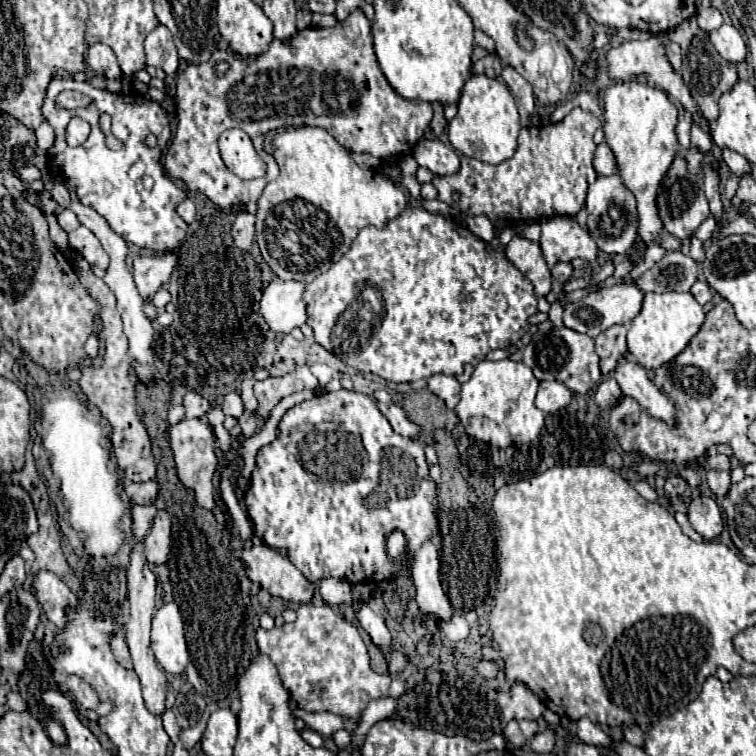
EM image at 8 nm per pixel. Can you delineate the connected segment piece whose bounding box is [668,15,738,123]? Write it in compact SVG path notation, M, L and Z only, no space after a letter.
M696 15L682 21L682 25L674 27L670 33L670 39L680 43L682 47L682 57L684 57L684 63L682 63L682 79L684 83L688 85L692 97L698 101L700 105L700 111L702 115L714 123L718 119L718 99L724 91L730 91L732 85L738 81L738 73L736 73L736 67L730 65L728 61L724 61L718 51L714 49L714 45L710 45L710 33L708 31L702 31L698 27L698 21L696 21Z

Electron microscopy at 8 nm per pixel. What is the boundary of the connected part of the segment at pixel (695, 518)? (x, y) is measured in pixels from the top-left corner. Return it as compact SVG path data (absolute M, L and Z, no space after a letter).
M700 495L700 497L692 499L692 503L688 505L688 519L690 519L690 525L694 527L694 531L698 535L702 535L706 541L718 539L718 535L724 529L720 507L708 495Z

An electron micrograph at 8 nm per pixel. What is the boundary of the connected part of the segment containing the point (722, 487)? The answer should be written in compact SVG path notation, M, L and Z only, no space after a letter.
M708 469L706 471L706 479L708 479L708 487L712 489L714 495L724 497L730 489L730 473L728 471L720 471L720 469Z

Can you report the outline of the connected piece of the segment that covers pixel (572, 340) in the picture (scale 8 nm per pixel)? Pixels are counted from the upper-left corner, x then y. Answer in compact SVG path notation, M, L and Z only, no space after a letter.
M566 327L552 329L550 333L540 333L540 331L534 333L532 341L524 347L522 361L534 371L534 377L538 381L552 381L552 379L560 381L572 393L578 393L578 395L586 395L602 379L594 339L582 333L574 333L572 329L566 329Z

